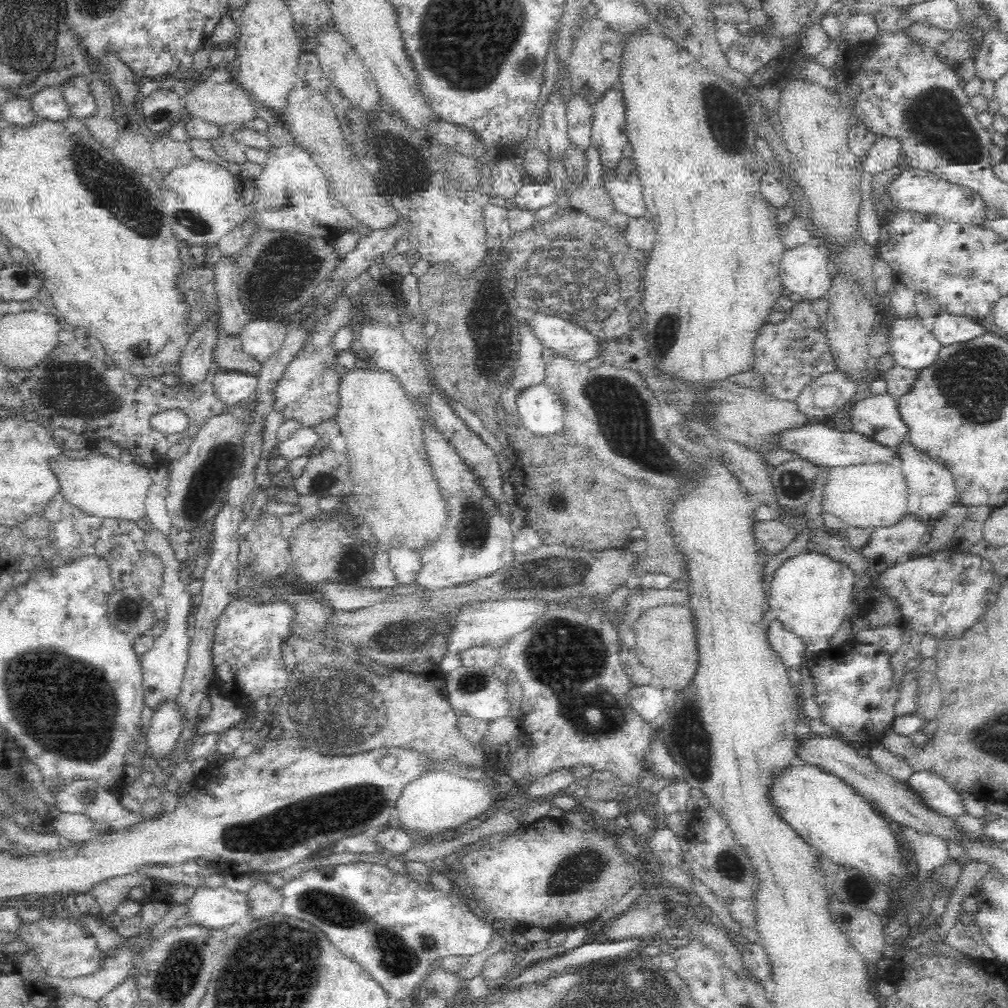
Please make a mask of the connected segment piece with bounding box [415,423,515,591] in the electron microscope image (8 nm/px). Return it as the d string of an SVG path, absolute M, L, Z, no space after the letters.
M423 424L428 459L438 487L446 502L449 518L438 542L428 546L421 554L421 567L415 581L427 590L454 588L462 583L489 577L514 560L514 533L510 522L498 511L494 500L490 500L475 476L467 469L462 459L448 443L448 439L436 428Z

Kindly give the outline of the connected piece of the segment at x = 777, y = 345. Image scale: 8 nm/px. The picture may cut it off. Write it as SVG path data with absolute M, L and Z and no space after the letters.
M795 299L793 302L786 303L785 312L782 315L777 316L760 330L755 342L756 367L753 371L764 376L767 383L763 389L765 393L773 394L780 400L796 401L804 387L808 386L812 380L816 380L822 374L838 370L836 369L836 361L832 358L831 350L827 345L825 333L819 331L822 321L823 318L814 313L807 302Z

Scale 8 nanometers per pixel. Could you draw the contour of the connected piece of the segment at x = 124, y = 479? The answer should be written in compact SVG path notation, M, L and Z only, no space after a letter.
M99 450L78 460L56 456L56 460L50 462L50 468L58 478L59 492L66 502L93 518L122 518L140 524L140 519L145 515L145 499L151 491L155 491L148 475L149 467L106 458Z

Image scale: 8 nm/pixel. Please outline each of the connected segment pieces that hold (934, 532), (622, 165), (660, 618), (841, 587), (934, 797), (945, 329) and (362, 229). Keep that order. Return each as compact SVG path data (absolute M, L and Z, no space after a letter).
M954 504L953 508L936 520L930 532L930 540L923 545L922 549L927 552L948 549L956 528L967 521L967 518L968 508L961 504Z
M620 159L615 165L610 165L610 168L603 168L601 186L610 194L610 200L614 202L615 210L619 213L627 215L630 220L646 215L647 209L643 201L642 187L640 184L639 171L636 163L633 160Z
M656 606L641 613L632 625L635 632L635 652L644 668L654 674L656 682L669 690L687 685L698 664L693 615L688 606Z
M825 549L822 552L796 554L788 558L773 572L767 589L769 609L784 628L800 636L812 655L827 650L830 638L836 634L851 610L853 570L844 563L836 562Z
M926 769L914 772L914 774L910 776L910 780L908 780L908 786L912 787L912 790L924 799L924 803L926 803L928 807L938 811L942 816L953 819L960 819L962 816L968 818L960 793L950 785L950 780L942 778L940 775L934 773L934 771Z
M939 312L929 326L943 347L954 343L966 343L990 330L988 323L943 312Z
M289 138L267 151L267 162L262 167L260 176L254 181L256 187L256 198L253 202L254 211L256 211L265 230L283 230L319 239L324 238L327 234L337 236L350 230L362 237L370 234L371 228L368 225L350 215L348 209L332 197L325 176L320 171L319 166L312 160L310 153Z

